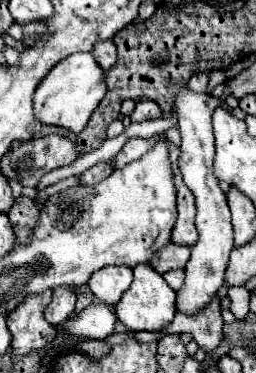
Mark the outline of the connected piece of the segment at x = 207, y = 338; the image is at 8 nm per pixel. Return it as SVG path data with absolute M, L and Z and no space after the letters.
M216 294L204 308L196 310L196 314L176 312L174 322L159 332L140 331L134 334L130 332L112 334L104 339L104 342L114 346L133 337L141 342L152 342L158 341L166 334L190 333L202 350L210 352L224 338L224 330L222 328L224 328L224 320L222 320L222 310L220 310L220 298Z

